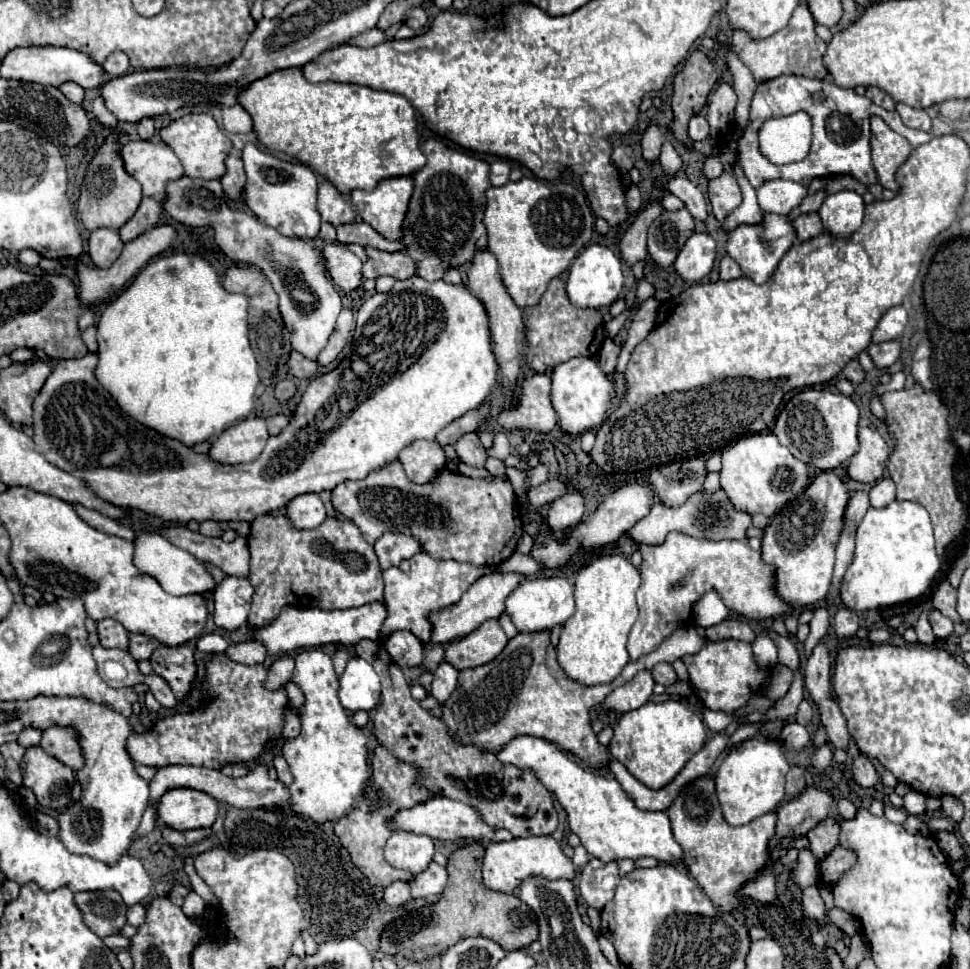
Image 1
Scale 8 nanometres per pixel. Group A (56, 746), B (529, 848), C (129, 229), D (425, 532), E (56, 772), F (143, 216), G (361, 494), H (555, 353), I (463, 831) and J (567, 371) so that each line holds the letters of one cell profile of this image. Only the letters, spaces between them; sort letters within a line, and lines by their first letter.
A
B
C F
D G
E
H
I
J

